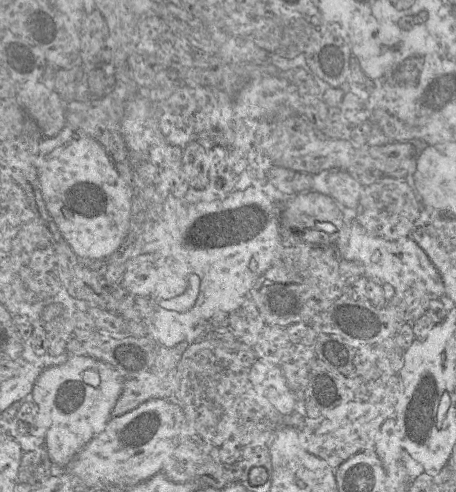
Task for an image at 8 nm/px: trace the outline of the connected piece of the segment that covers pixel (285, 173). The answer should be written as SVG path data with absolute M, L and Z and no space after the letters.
M273 166L267 172L266 182L273 185L284 195L291 197L311 190L313 177L314 175L308 172Z

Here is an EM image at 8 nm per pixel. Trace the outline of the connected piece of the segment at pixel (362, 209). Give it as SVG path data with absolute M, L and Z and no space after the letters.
M384 175L373 184L363 187L358 206L355 208L355 221L371 235L386 240L398 240L410 237L421 209L417 193L407 181Z

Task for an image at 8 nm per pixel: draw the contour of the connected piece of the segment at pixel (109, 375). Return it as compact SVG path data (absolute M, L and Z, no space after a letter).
M87 354L69 356L64 363L45 368L41 372L32 389L32 400L39 408L40 422L44 426L44 447L57 469L64 469L92 438L105 429L122 391L124 380L112 366Z

